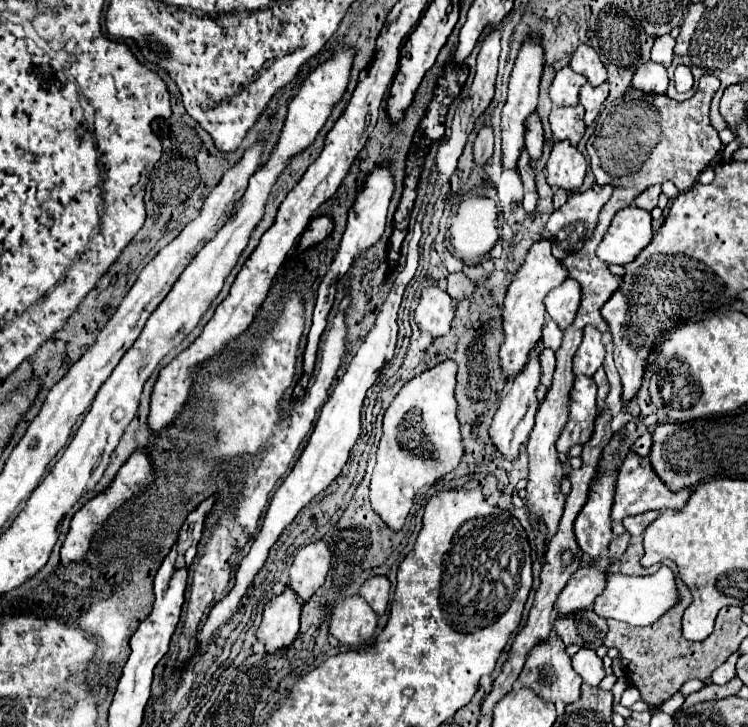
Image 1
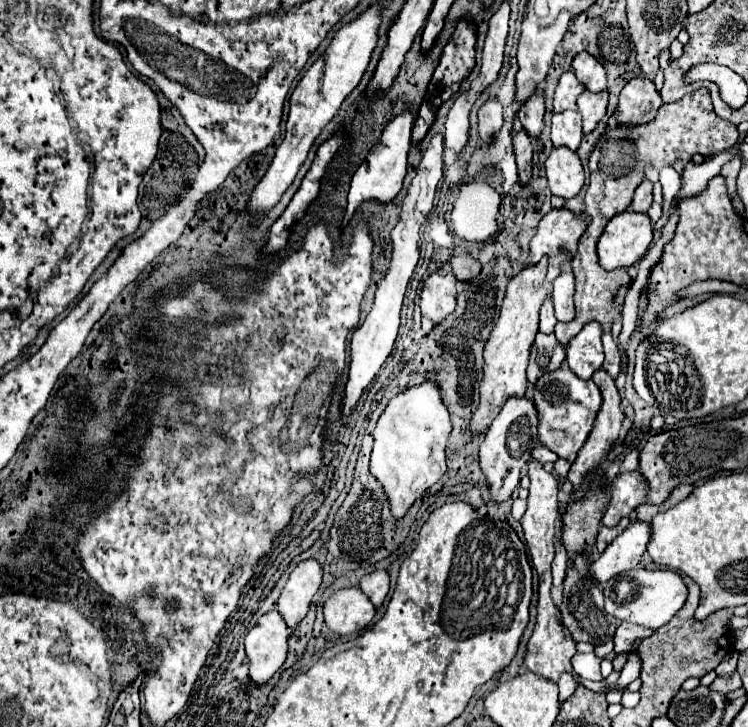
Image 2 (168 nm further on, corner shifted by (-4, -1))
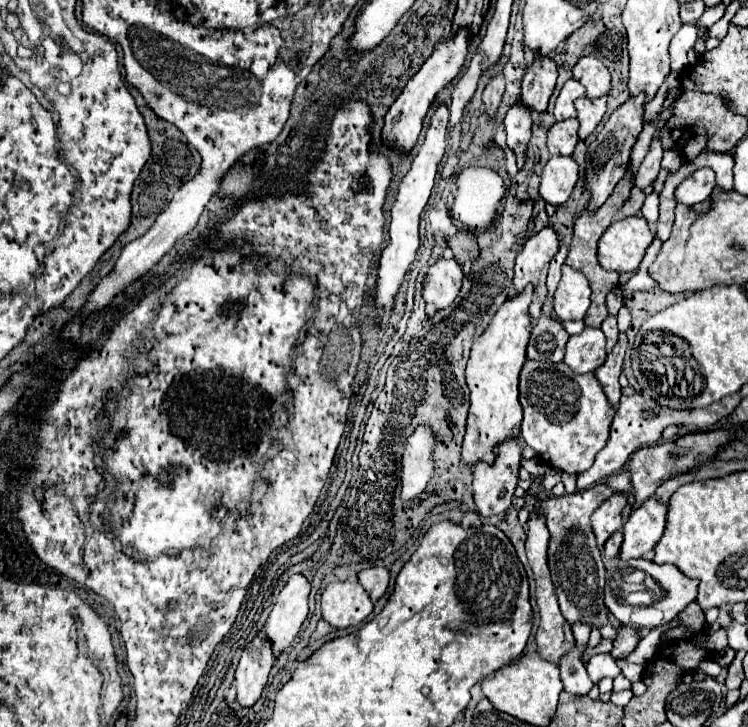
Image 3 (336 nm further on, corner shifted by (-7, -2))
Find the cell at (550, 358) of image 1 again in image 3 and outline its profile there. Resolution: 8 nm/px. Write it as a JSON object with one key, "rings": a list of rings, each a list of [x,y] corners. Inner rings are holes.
{"rings":[[[540,316],[532,328],[532,336],[528,342],[528,360],[564,360],[564,346],[570,334],[562,328],[560,322]]]}

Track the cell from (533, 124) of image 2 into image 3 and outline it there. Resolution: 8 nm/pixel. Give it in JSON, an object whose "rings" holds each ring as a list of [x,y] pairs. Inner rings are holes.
{"rings":[[[534,60],[534,64],[528,68],[528,72],[522,78],[522,94],[520,102],[536,112],[546,112],[548,100],[556,86],[556,64],[554,60]]]}

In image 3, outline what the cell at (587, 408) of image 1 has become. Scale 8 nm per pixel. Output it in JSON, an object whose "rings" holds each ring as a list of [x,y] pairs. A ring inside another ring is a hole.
{"rings":[[[528,360],[520,372],[520,404],[524,408],[524,420],[522,420],[522,436],[524,442],[538,452],[538,458],[546,462],[548,466],[554,466],[562,472],[580,474],[588,470],[594,464],[594,456],[604,448],[610,432],[610,424],[614,418],[614,408],[608,404],[604,390],[598,386],[598,380],[594,374],[576,376],[564,362],[552,362],[552,360]]]}

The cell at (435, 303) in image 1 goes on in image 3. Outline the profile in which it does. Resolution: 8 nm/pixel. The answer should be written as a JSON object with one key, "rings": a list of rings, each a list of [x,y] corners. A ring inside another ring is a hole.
{"rings":[[[440,258],[436,264],[430,266],[424,278],[424,284],[422,284],[424,300],[432,304],[436,310],[448,308],[460,292],[462,278],[464,278],[462,268],[454,258],[452,260]]]}

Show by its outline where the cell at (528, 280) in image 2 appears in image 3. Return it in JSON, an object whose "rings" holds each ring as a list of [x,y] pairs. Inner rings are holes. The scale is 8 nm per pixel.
{"rings":[[[526,286],[520,294],[508,298],[484,330],[484,334],[472,346],[466,368],[466,382],[470,388],[470,414],[462,444],[462,460],[466,464],[474,464],[478,460],[494,460],[492,448],[520,432],[518,428],[522,422],[522,406],[518,400],[518,378],[526,362],[526,346],[532,330],[532,296],[534,286]]]}

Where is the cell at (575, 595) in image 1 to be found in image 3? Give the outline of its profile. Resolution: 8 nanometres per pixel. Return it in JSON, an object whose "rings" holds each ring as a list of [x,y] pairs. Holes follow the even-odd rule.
{"rings":[[[646,500],[638,510],[634,510],[624,524],[624,542],[620,548],[618,558],[620,560],[632,560],[642,558],[646,552],[654,550],[658,540],[662,538],[664,526],[666,526],[666,506],[652,500]]]}

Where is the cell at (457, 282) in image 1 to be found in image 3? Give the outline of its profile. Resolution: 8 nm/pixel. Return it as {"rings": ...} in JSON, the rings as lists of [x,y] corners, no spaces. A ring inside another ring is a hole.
{"rings":[[[458,232],[452,240],[448,240],[450,250],[454,252],[454,258],[458,264],[474,262],[480,256],[480,248],[476,244],[476,236],[468,236],[466,232]]]}

